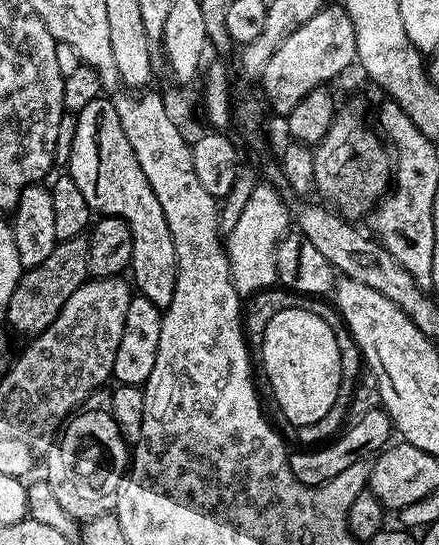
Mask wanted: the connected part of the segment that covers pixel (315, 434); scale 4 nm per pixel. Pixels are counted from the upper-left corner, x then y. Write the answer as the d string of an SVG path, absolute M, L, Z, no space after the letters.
M268 289L250 296L245 303L243 330L247 336L247 346L252 356L259 357L263 354L265 329L269 329L269 321L273 321L273 317L277 317L277 313L281 313L285 309L293 309L294 307L304 307L307 311L317 313L317 317L321 317L321 321L325 321L325 325L329 325L329 329L333 329L333 337L337 337L337 349L341 353L341 385L337 393L337 401L333 405L331 412L325 417L321 417L321 421L317 421L313 425L295 428L291 423L284 422L282 424L283 427L281 427L284 436L290 437L291 434L295 434L295 439L299 442L296 444L319 445L332 437L338 436L341 428L344 426L343 418L349 415L351 398L355 392L355 385L359 382L361 368L364 366L363 354L360 353L359 346L355 344L355 339L351 336L351 331L347 328L346 321L343 320L342 315L339 314L338 310L330 302L324 301L319 297L300 295L286 289Z

